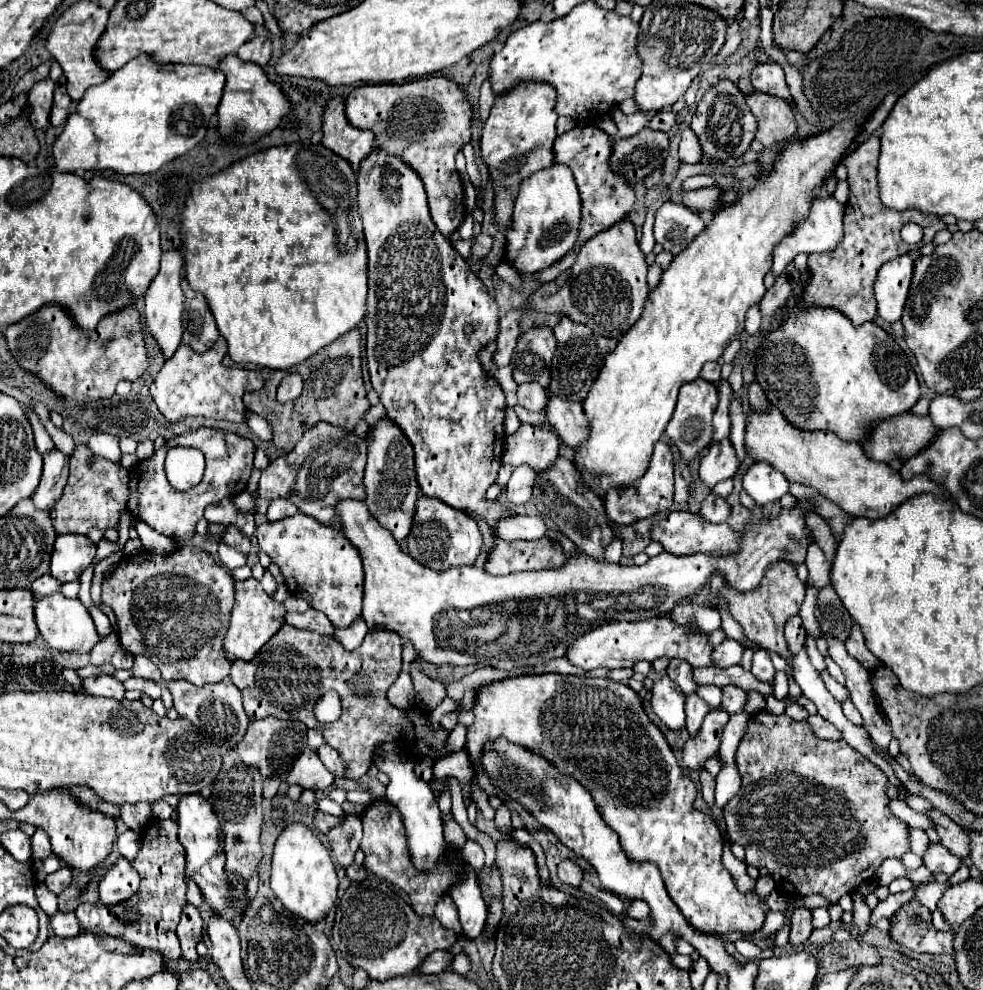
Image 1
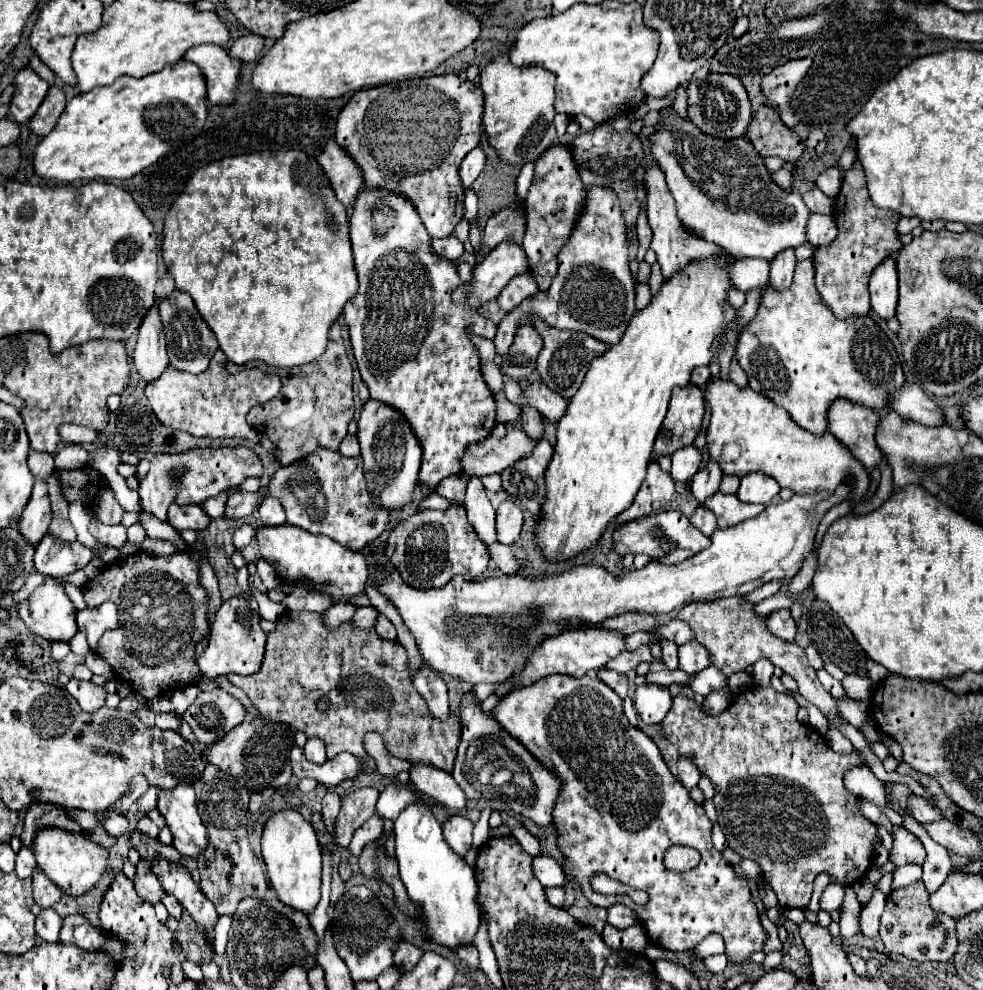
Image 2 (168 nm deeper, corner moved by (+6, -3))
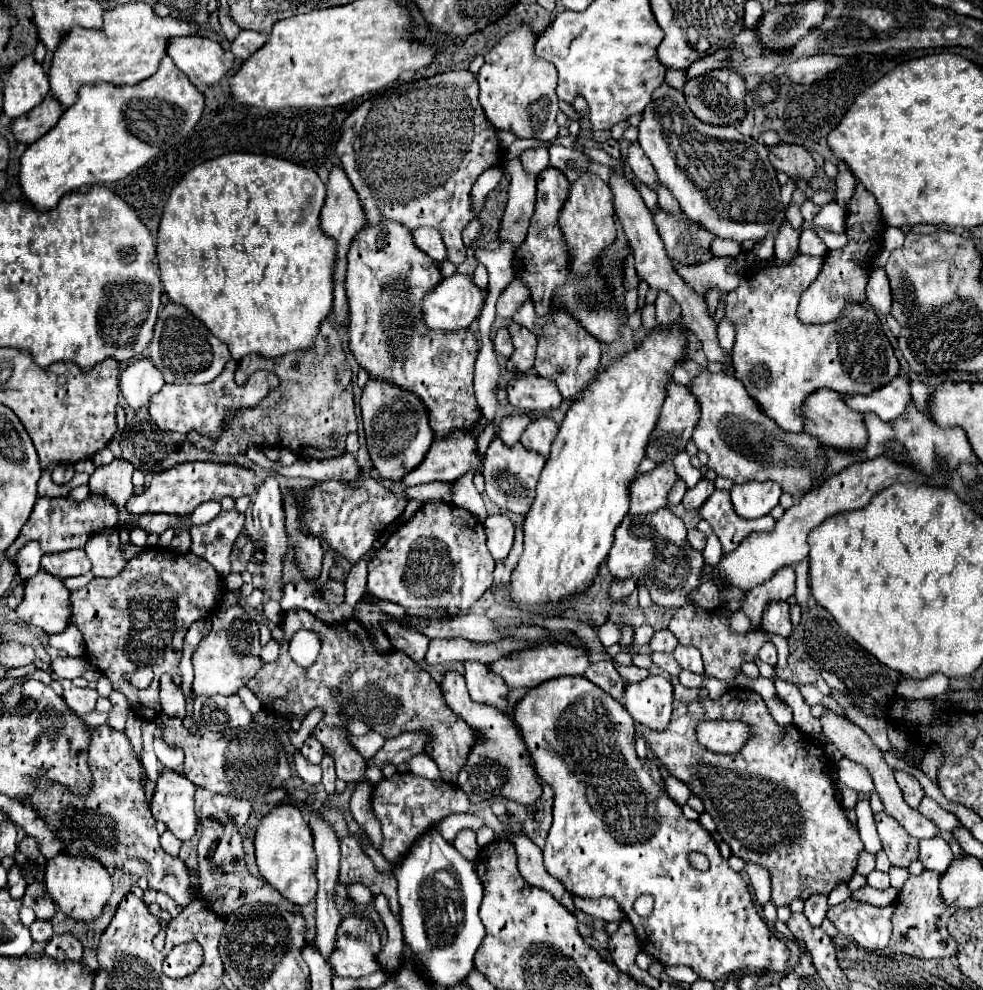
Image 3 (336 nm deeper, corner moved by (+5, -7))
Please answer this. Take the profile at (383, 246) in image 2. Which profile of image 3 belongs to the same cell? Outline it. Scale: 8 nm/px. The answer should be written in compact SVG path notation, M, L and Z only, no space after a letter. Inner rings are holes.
M397 222L365 226L353 240L347 262L345 290L349 300L349 346L359 366L373 378L387 378L387 382L417 392L429 410L429 424L435 430L435 436L445 436L451 430L471 430L481 416L473 392L477 338L471 330L429 330L425 322L421 322L421 294L425 294L433 282L441 280L437 264L413 244L411 230Z

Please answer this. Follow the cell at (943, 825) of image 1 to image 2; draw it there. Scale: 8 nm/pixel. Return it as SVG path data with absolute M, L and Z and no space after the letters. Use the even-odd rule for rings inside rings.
M912 796L910 802L908 802L908 808L912 812L912 816L920 822L920 824L930 824L930 822L938 822L942 820L944 816L940 814L938 808L934 808L932 804L928 804L924 798L920 796Z

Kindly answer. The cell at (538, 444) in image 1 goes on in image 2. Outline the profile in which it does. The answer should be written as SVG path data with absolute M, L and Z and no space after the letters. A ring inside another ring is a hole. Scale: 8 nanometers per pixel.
M520 428L508 430L504 438L488 436L482 444L470 446L464 456L464 474L466 476L490 476L500 474L508 466L528 458L536 448L538 440L524 434Z

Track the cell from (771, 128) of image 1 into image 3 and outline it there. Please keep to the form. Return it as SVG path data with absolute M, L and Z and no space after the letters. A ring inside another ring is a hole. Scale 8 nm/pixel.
M777 144L769 150L769 158L777 172L785 172L789 178L799 178L805 182L811 182L815 178L817 166L805 148L795 144Z

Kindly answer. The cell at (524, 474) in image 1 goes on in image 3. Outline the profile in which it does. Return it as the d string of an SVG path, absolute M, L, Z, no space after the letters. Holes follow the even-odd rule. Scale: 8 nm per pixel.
M497 514L497 516L489 516L483 522L483 526L487 532L487 546L493 560L503 562L513 546L513 532L515 532L513 522L507 516Z

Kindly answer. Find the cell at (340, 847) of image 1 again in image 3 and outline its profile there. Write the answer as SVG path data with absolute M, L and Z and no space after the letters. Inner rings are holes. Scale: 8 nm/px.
M325 754L323 756L323 762L321 762L321 768L323 768L323 786L325 786L325 790L329 792L329 794L333 794L335 792L335 762L333 762L333 758L329 756L329 754Z

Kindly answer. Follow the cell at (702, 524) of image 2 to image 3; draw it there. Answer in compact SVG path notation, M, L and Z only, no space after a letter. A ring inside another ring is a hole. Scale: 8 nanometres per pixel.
M695 528L695 530L689 530L687 540L689 540L689 544L691 544L691 548L693 548L693 550L703 550L703 548L705 548L705 542L707 542L705 534L703 534L703 532L699 532L697 528Z

